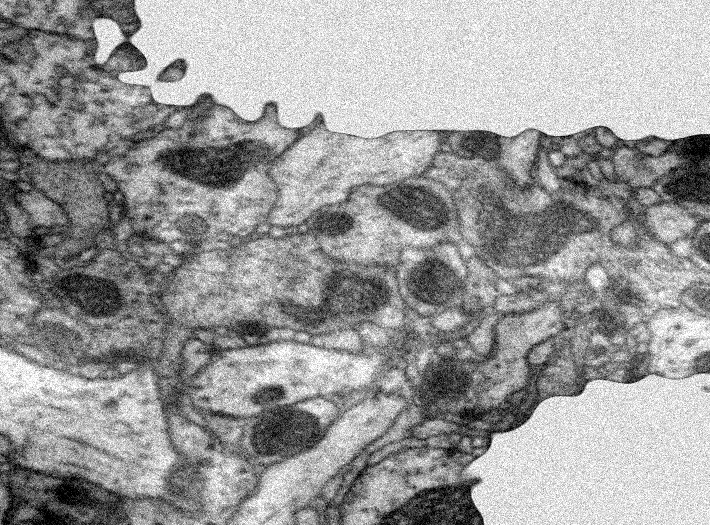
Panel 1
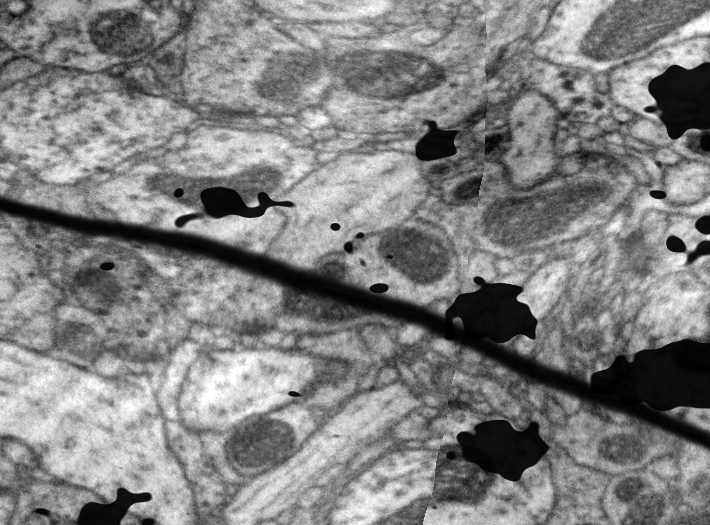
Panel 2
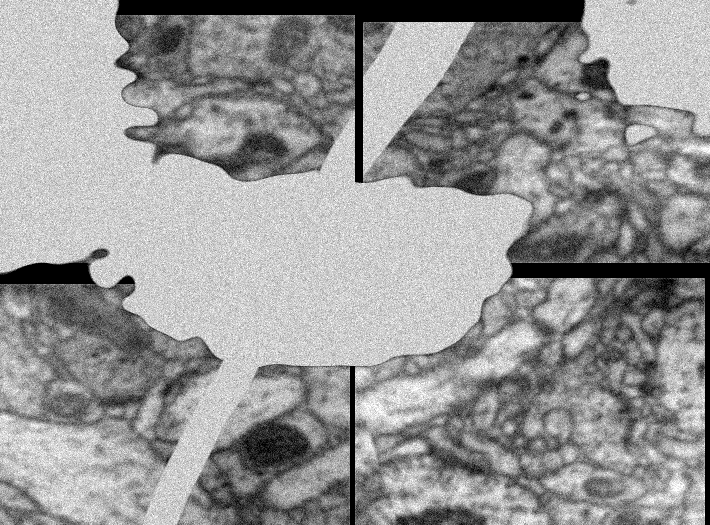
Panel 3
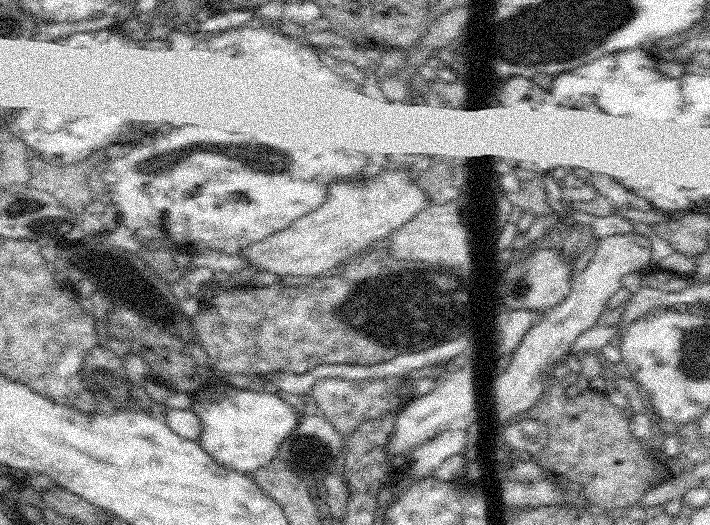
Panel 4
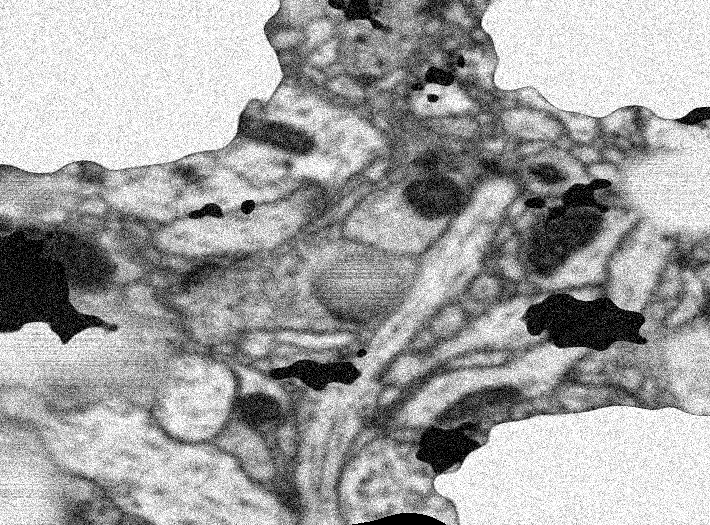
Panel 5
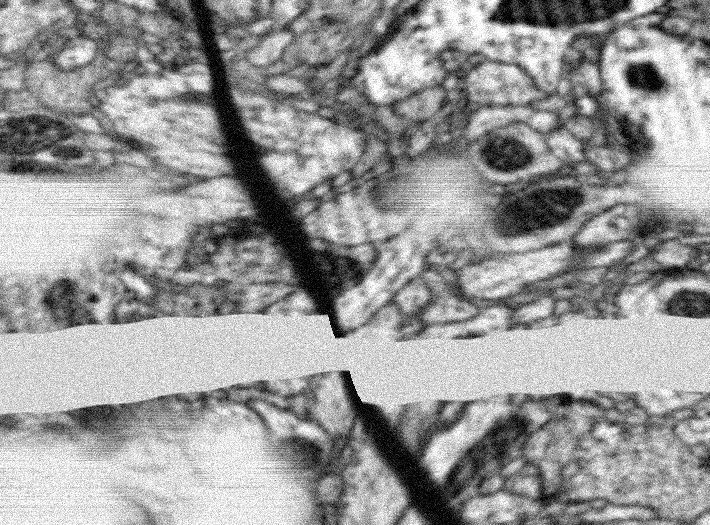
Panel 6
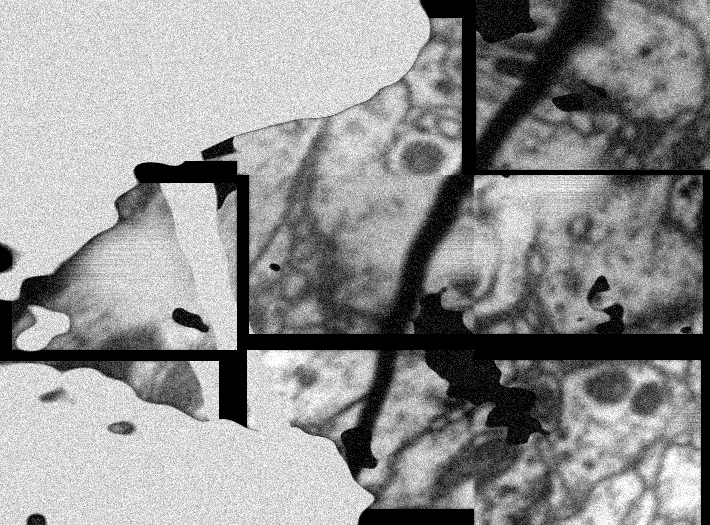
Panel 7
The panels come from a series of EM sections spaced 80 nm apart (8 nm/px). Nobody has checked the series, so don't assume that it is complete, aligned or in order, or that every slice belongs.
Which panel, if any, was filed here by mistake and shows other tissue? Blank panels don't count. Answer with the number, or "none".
7

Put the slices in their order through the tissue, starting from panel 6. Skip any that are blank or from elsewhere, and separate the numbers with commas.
6, 5, 4, 3, 2, 1

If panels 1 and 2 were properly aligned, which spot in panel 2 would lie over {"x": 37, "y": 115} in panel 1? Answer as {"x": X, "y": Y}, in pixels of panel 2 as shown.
{"x": 35, "y": 144}

